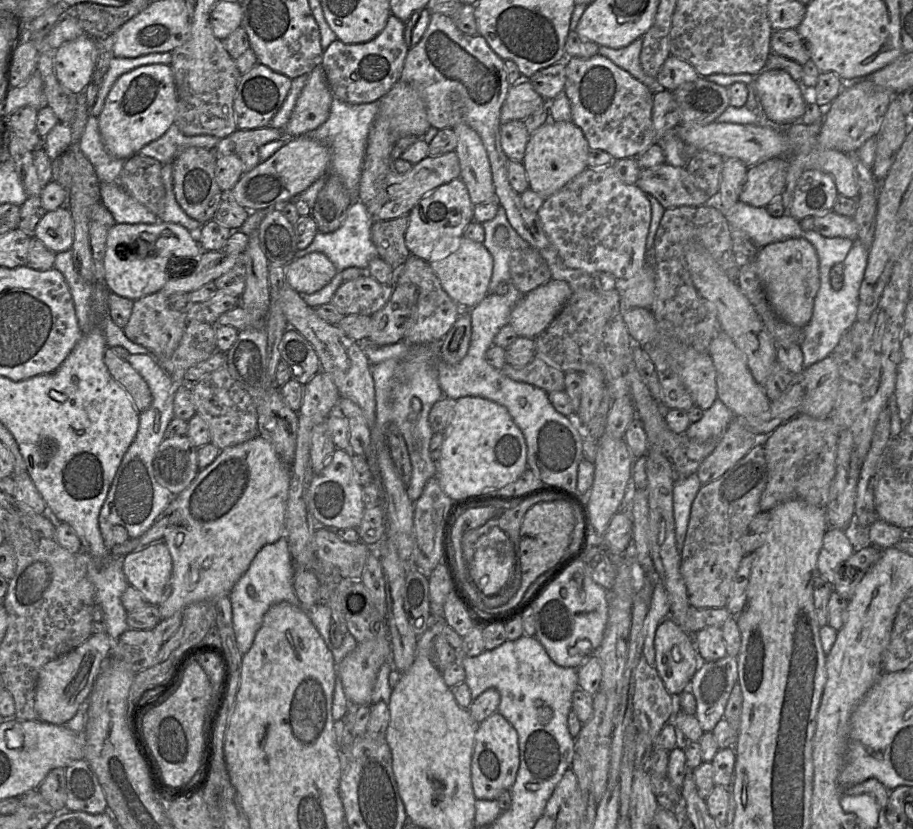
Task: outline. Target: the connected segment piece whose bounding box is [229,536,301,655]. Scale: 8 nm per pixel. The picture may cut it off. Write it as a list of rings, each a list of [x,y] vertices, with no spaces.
[[[286,536],[273,544],[263,546],[252,560],[248,570],[235,584],[229,594],[232,606],[232,623],[238,648],[246,654],[252,646],[255,635],[262,625],[268,609],[276,603],[288,602],[301,606],[293,588],[296,572]]]

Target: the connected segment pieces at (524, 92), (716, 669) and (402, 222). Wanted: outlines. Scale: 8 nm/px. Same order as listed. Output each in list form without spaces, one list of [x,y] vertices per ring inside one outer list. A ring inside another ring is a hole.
[[[522,79],[510,87],[501,109],[501,123],[523,121],[544,106],[547,102],[534,90],[530,80]]]
[[[726,655],[712,662],[701,662],[689,690],[696,700],[695,716],[704,732],[712,732],[723,718],[733,687],[738,683],[737,657]]]
[[[409,216],[391,220],[375,220],[371,227],[371,240],[379,256],[394,270],[395,277],[411,255],[405,243]]]

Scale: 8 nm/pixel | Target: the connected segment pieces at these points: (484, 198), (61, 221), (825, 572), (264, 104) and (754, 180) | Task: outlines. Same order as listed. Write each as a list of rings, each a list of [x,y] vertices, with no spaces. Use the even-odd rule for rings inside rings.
[[[463,122],[452,130],[457,137],[455,151],[460,163],[460,178],[468,189],[471,202],[475,206],[496,200],[491,165],[479,134]]]
[[[66,206],[46,212],[36,225],[33,237],[54,253],[70,250],[74,239],[74,222]]]
[[[828,528],[818,555],[818,574],[833,588],[840,580],[840,569],[843,563],[849,559],[854,552],[843,530]]]
[[[260,63],[243,74],[234,100],[238,129],[254,130],[269,126],[270,121],[285,102],[292,87],[292,81],[293,79]]]
[[[776,157],[748,167],[739,201],[753,207],[766,207],[782,194],[788,170],[788,160]]]

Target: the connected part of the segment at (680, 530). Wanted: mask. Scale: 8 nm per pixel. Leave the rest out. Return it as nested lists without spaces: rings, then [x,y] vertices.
[[[697,474],[676,479],[673,486],[673,517],[677,548],[684,545],[692,503],[701,487]]]

